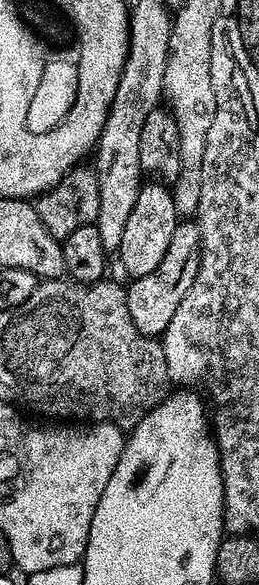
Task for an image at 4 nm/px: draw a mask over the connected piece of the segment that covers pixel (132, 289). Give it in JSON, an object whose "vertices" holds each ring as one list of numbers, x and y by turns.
{"vertices":[[178,221,175,236,171,236,171,244,167,247,167,253,164,254,159,268,155,268,155,272,147,272,147,276,134,278,128,283,125,292,127,308,139,332,154,336,164,335,167,324,171,324,171,316,175,316,175,308,183,304,191,284,195,284,200,259,201,237,196,221]]}

